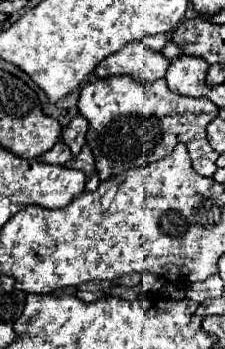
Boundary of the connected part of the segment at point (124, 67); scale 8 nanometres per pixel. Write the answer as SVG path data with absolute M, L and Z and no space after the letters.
M132 41L132 45L124 45L122 51L112 57L106 57L96 67L96 77L112 77L112 75L132 75L138 81L154 83L156 79L166 75L170 61L160 53L148 49L142 41Z

